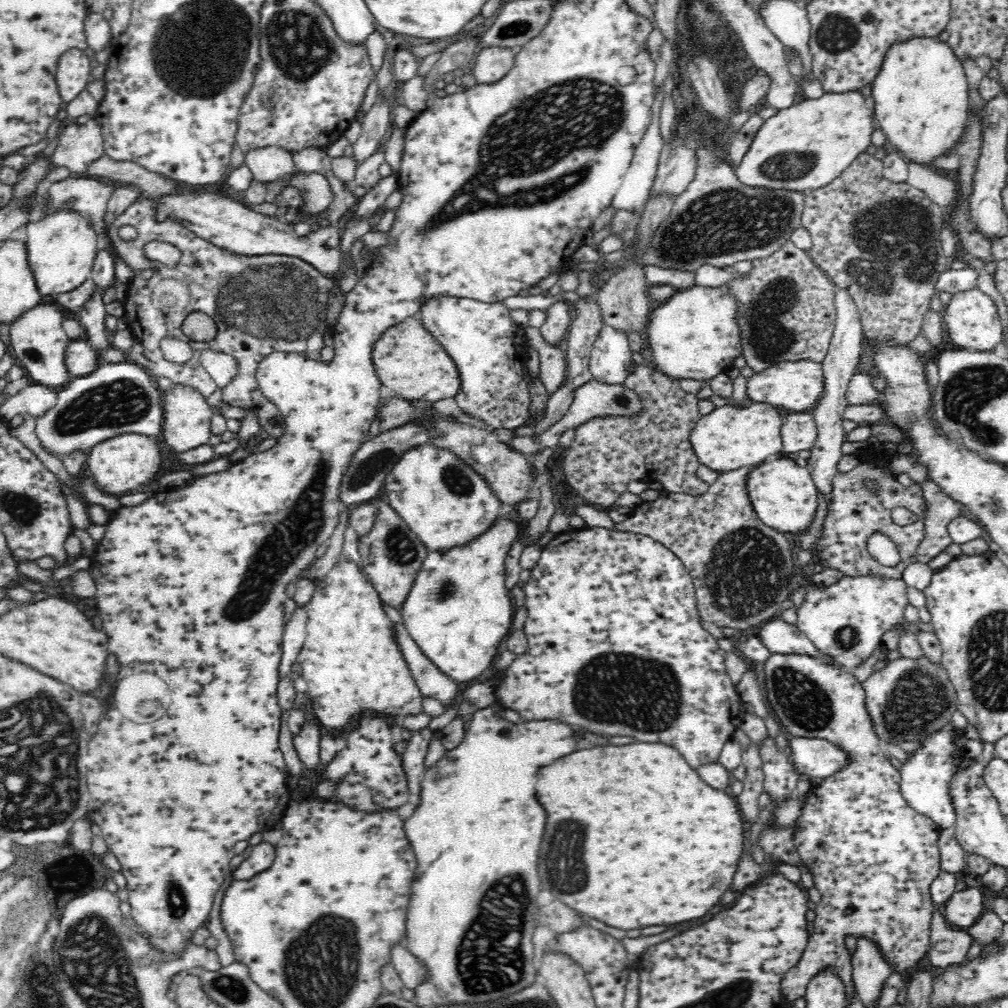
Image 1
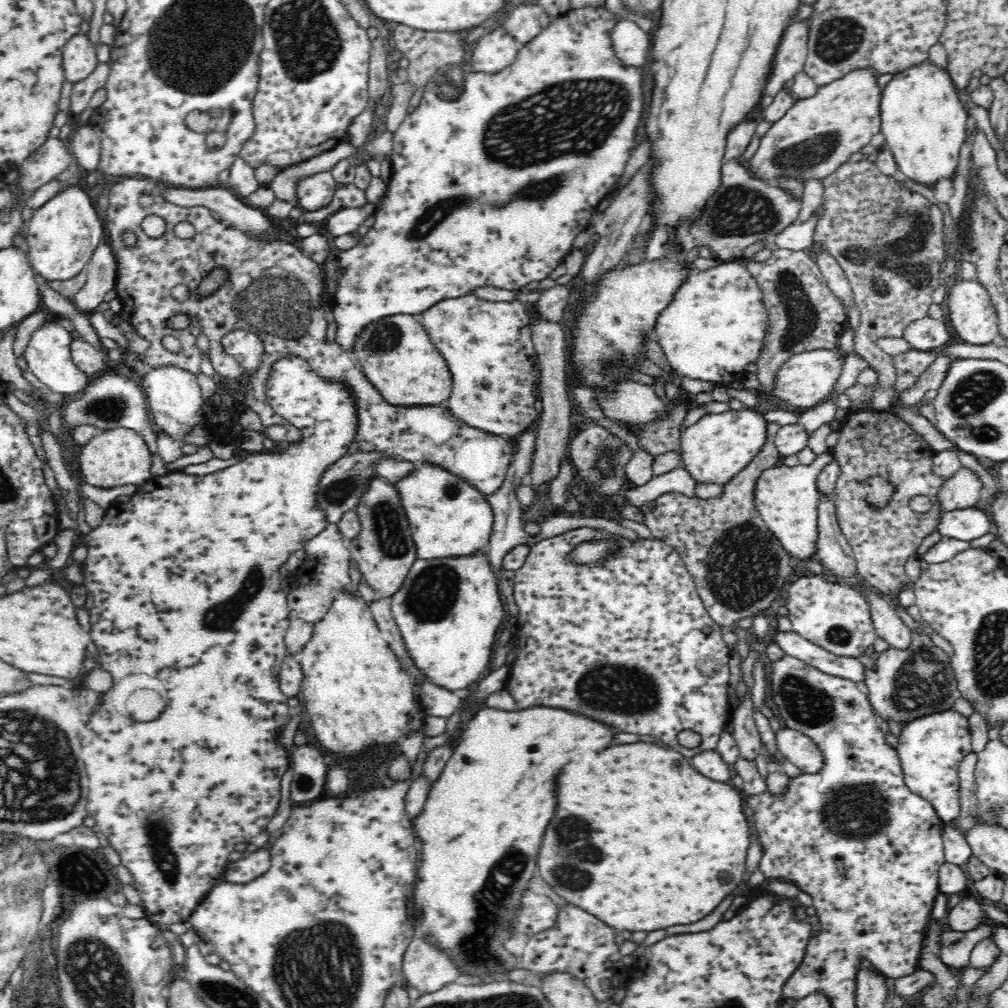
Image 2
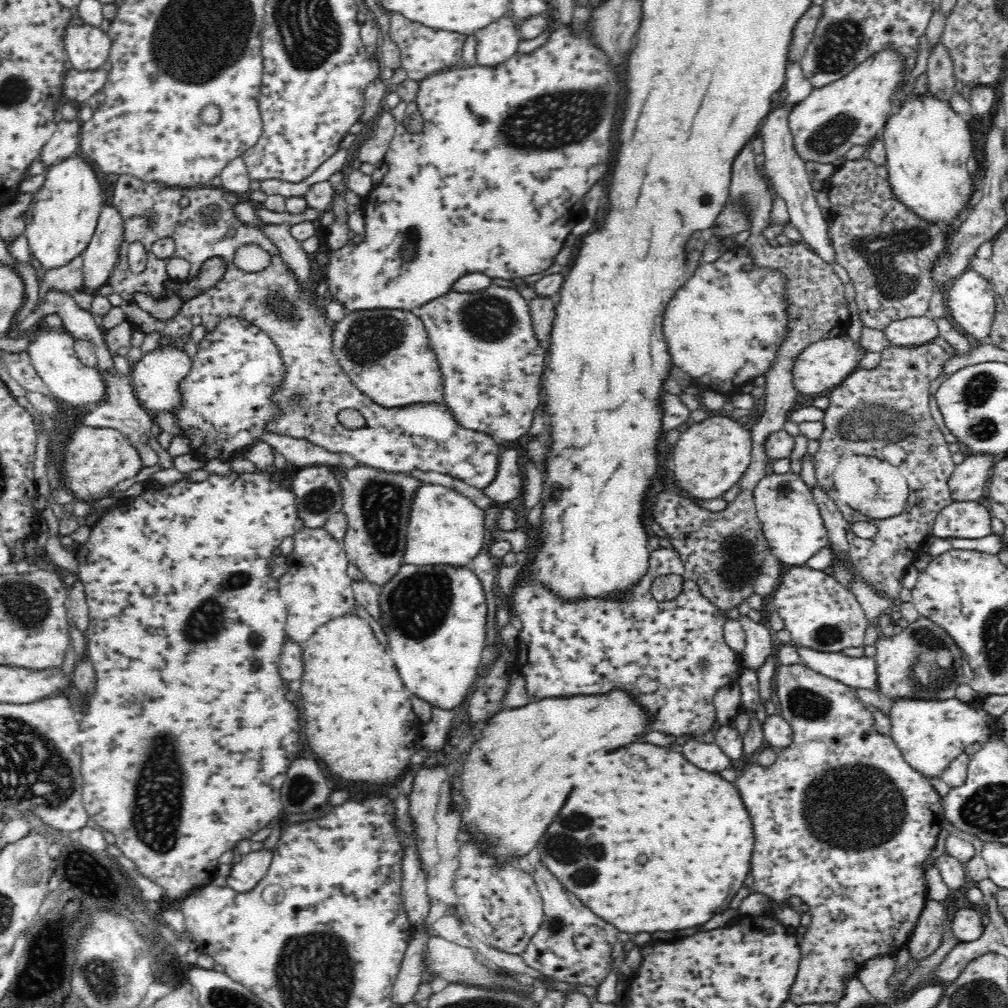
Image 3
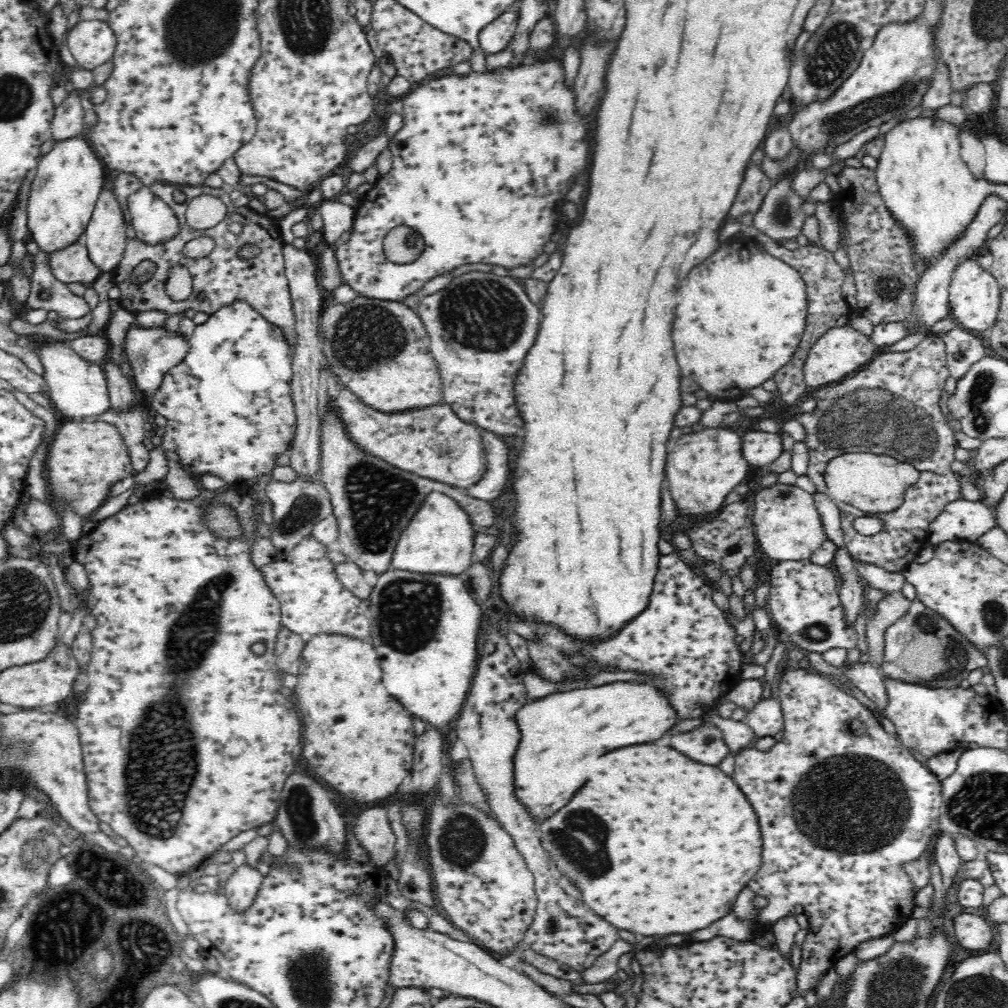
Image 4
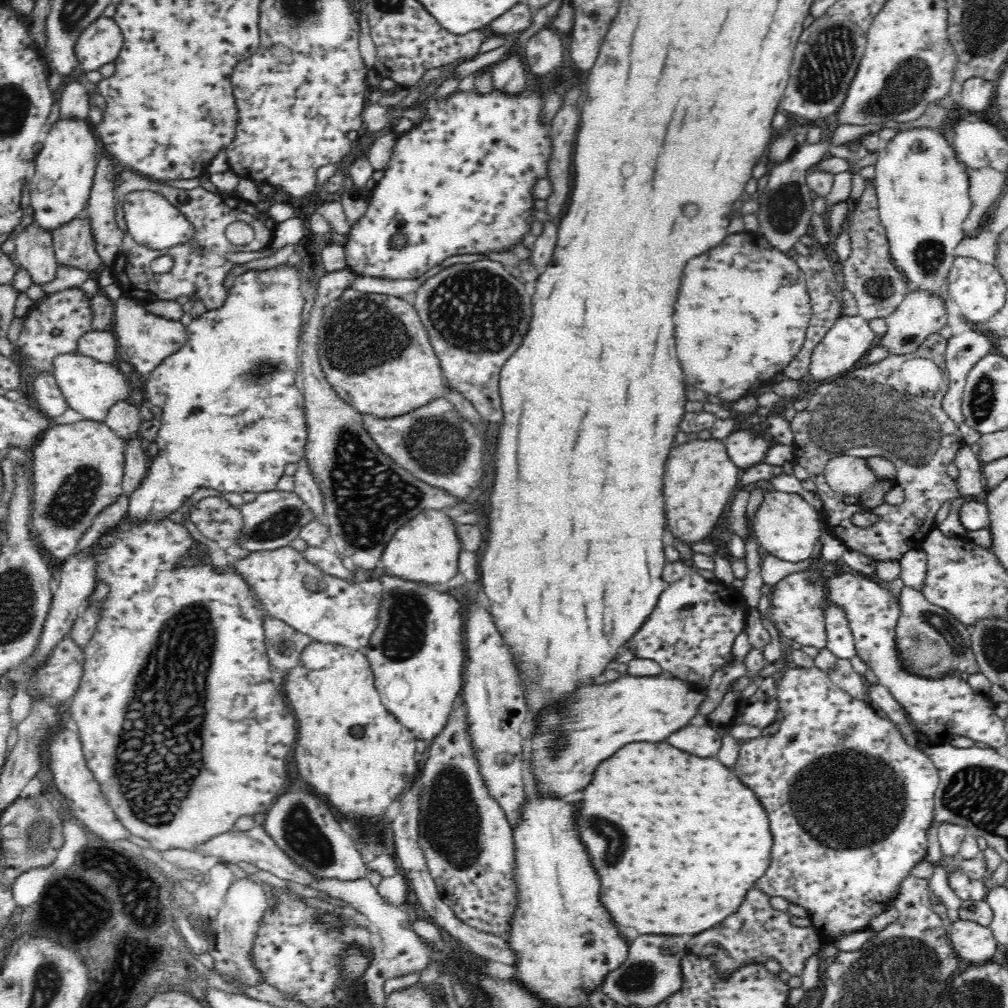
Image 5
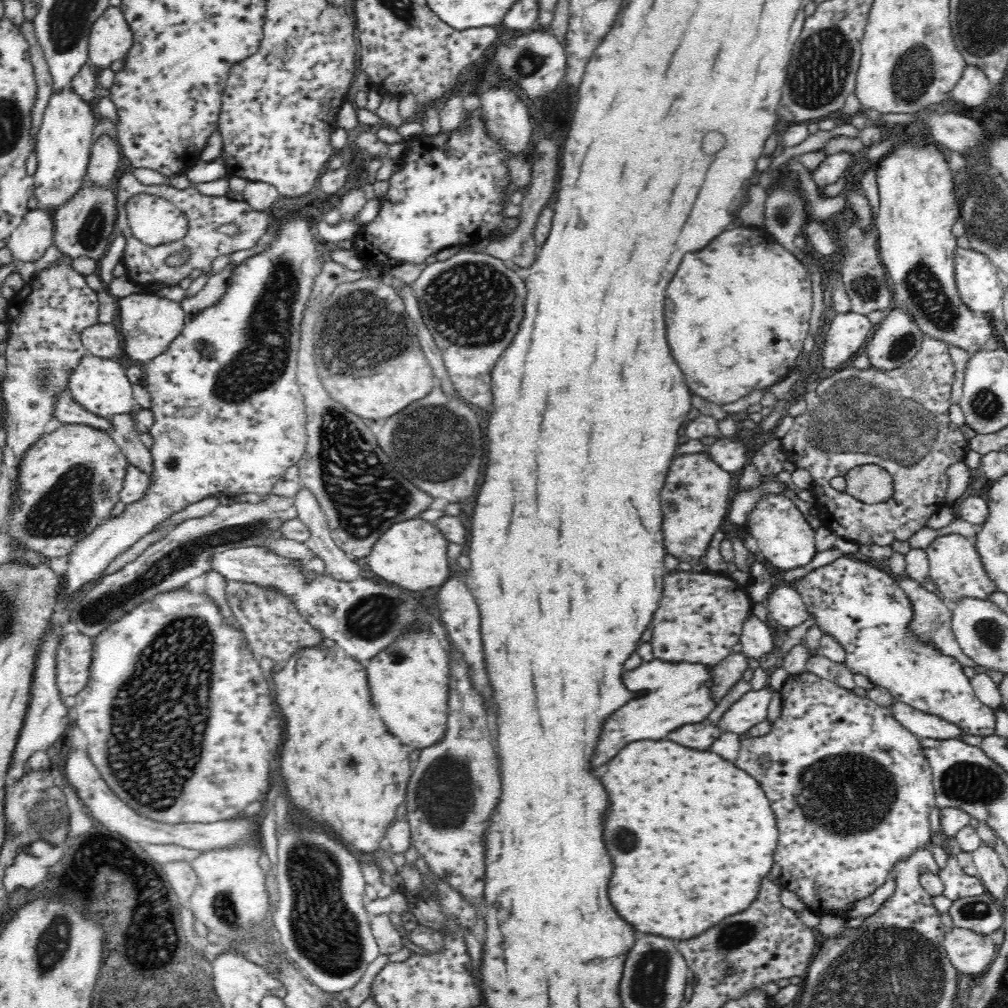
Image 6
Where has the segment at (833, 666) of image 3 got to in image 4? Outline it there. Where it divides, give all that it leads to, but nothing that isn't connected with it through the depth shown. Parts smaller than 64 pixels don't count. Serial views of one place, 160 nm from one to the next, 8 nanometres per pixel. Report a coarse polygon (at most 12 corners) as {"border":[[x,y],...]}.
{"border":[[858,662],[839,669],[878,708],[888,695],[880,668]]}

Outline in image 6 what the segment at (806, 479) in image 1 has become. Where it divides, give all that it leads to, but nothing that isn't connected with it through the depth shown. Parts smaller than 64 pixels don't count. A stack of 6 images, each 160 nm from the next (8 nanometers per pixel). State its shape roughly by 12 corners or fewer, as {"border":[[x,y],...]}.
{"border":[[768,494],[746,528],[780,570],[817,555],[816,527],[792,494]]}

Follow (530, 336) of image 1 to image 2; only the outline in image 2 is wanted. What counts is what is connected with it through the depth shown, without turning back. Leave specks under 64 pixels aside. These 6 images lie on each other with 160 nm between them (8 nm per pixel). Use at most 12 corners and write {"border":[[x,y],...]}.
{"border":[[560,321],[531,325],[540,365],[529,487],[558,478],[568,458],[572,402]]}

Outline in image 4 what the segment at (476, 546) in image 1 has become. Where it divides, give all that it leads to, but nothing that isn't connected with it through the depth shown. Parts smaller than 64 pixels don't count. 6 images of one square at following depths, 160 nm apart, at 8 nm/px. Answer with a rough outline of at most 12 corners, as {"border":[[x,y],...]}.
{"border":[[389,568],[367,599],[386,692],[458,717],[482,611],[452,576]]}

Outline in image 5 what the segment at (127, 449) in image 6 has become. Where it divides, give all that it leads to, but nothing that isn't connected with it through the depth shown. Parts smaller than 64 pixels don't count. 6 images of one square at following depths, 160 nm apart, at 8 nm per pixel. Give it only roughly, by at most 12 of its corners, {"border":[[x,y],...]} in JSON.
{"border":[[118,402],[103,423],[124,443],[142,439],[142,417],[132,402]]}

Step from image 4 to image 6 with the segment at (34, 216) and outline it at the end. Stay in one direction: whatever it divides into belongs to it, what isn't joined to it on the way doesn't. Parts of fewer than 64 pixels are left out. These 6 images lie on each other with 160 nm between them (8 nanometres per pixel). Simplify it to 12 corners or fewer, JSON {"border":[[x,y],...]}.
{"border":[[72,84],[50,94],[31,195],[50,214],[84,183],[98,119]]}

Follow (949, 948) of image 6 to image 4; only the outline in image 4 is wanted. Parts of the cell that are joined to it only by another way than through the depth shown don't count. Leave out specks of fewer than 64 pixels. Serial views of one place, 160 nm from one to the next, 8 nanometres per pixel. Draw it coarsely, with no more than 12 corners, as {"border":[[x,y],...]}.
{"border":[[958,911],[954,936],[972,952],[991,951],[995,931],[982,914]]}

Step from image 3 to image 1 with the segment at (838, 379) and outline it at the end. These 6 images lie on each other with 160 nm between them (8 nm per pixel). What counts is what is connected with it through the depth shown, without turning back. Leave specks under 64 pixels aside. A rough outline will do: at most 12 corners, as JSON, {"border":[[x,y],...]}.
{"border":[[782,361],[747,378],[753,402],[792,413],[824,394],[823,361]]}

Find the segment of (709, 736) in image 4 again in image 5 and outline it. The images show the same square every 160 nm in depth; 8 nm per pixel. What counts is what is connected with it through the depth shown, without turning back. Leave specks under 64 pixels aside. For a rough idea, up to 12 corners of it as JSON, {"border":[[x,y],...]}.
{"border":[[686,726],[666,742],[716,756],[727,726]]}

